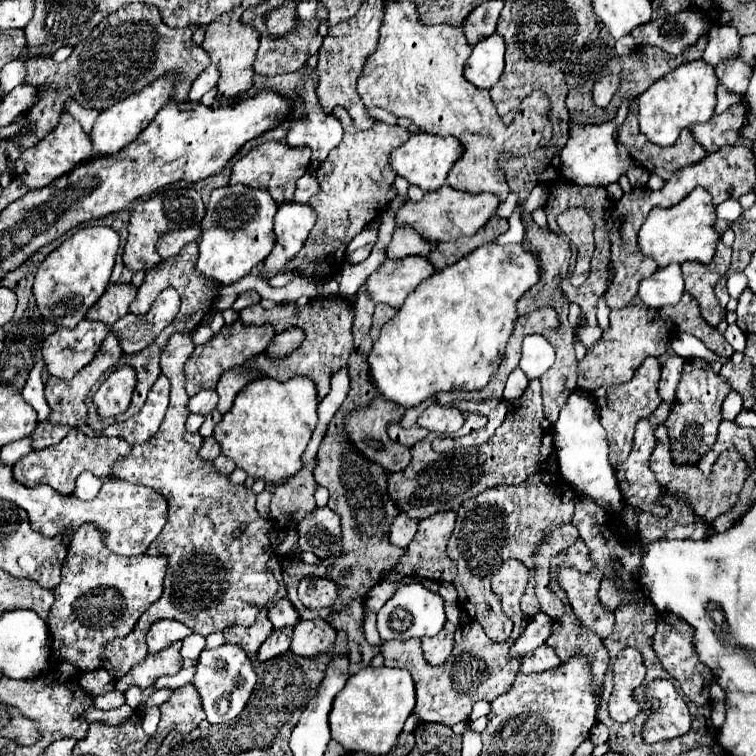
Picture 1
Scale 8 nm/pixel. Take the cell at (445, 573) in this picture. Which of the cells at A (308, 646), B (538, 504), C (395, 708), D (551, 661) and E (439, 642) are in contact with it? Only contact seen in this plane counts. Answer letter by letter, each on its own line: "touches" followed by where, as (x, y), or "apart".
A: apart
B: touches (447, 545)
C: apart
D: apart
E: apart

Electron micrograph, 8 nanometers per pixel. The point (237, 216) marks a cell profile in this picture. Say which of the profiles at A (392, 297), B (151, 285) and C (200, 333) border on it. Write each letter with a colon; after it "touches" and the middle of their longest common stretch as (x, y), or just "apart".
A: apart
B: touches (199, 271)
C: apart

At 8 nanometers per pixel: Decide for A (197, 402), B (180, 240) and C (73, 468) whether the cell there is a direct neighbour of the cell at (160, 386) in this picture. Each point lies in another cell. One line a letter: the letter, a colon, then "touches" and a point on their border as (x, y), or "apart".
A: apart
B: apart
C: touches (119, 438)

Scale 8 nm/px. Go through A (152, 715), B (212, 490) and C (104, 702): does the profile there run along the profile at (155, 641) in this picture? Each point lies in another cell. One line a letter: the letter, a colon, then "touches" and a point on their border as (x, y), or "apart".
A: apart
B: touches (160, 620)
C: apart

